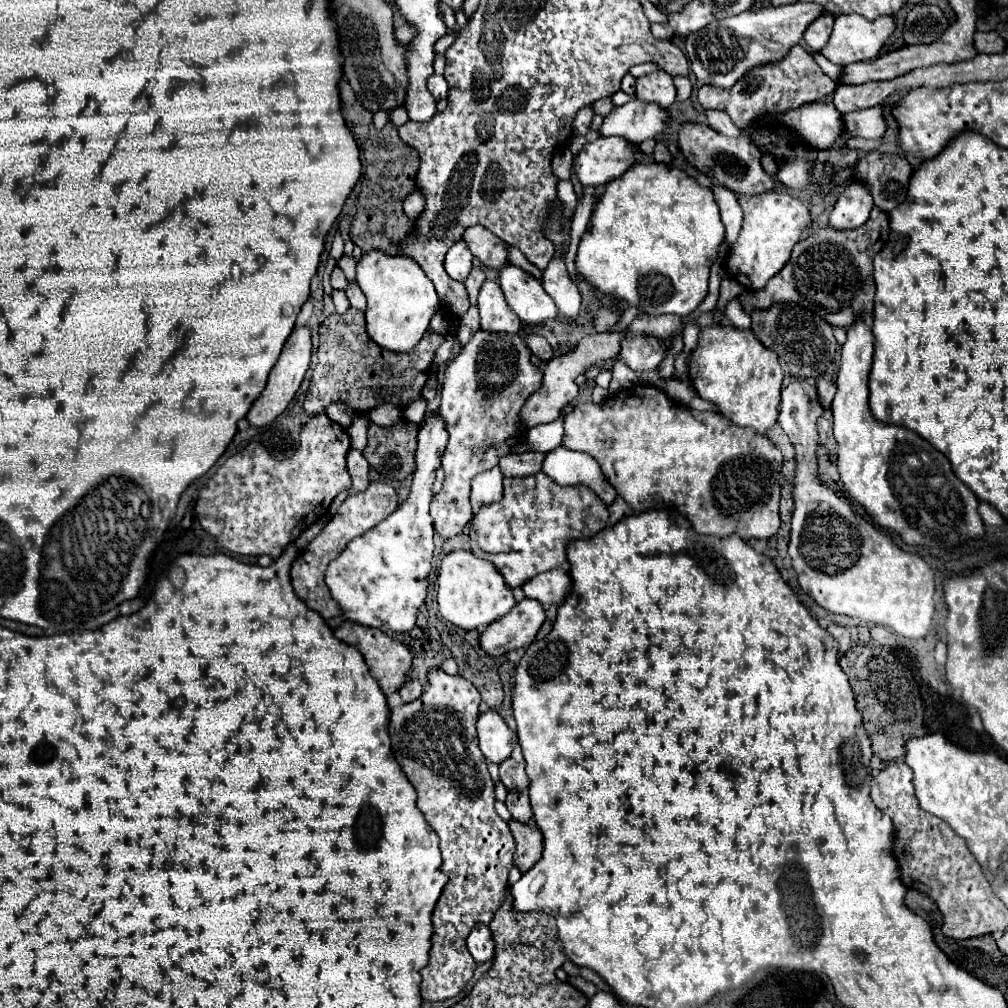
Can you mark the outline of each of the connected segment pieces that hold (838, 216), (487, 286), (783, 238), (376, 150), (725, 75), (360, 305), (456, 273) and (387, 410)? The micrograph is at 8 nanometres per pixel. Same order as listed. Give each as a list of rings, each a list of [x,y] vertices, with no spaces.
[[[850,184],[838,196],[834,210],[830,212],[828,226],[836,230],[854,230],[860,228],[874,208],[872,196],[864,184]]]
[[[486,280],[478,294],[478,310],[480,310],[480,326],[488,332],[508,332],[516,334],[522,328],[520,318],[508,308],[504,294],[496,282]]]
[[[764,192],[754,196],[742,196],[740,206],[744,210],[744,222],[738,240],[730,248],[726,260],[728,276],[740,282],[748,290],[762,290],[766,282],[778,274],[790,260],[792,248],[802,238],[804,230],[812,224],[810,210],[788,192]]]
[[[360,104],[346,106],[344,114],[346,110],[354,138],[362,152],[362,166],[364,166],[362,192],[358,198],[358,212],[354,214],[354,220],[350,224],[350,238],[364,254],[374,248],[380,248],[386,254],[396,256],[400,252],[400,242],[408,236],[412,228],[412,220],[404,214],[402,202],[410,192],[416,190],[416,172],[420,166],[420,156],[412,146],[400,140],[394,124],[388,122],[382,130],[376,130],[372,124],[372,114],[366,112]]]
[[[794,2],[788,6],[766,6],[760,10],[748,10],[720,22],[712,22],[700,32],[686,38],[686,56],[690,60],[690,70],[704,84],[716,84],[730,88],[748,72],[748,68],[782,60],[784,54],[800,42],[804,30],[820,16],[828,14],[820,4],[814,2]]]
[[[350,284],[348,290],[346,290],[346,296],[348,296],[348,300],[350,300],[350,306],[358,308],[360,312],[366,310],[366,298],[364,298],[362,290],[358,288],[358,284]]]
[[[462,240],[456,242],[444,258],[444,268],[446,268],[448,276],[456,282],[464,282],[472,270],[472,258],[474,256],[472,256],[472,252],[468,252],[466,244]]]
[[[380,404],[370,410],[370,420],[376,422],[378,426],[392,426],[396,420],[400,420],[402,412],[394,404]]]

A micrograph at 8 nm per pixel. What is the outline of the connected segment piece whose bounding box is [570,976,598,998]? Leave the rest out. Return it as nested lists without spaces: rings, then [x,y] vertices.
[[[574,976],[570,984],[574,984],[574,986],[576,986],[580,992],[584,992],[588,998],[592,998],[592,996],[598,992],[598,988],[596,988],[592,982],[586,982],[582,976]]]

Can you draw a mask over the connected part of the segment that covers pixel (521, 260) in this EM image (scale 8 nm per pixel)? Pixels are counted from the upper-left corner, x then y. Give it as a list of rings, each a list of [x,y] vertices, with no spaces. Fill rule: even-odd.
[[[506,246],[506,250],[508,250],[508,260],[510,260],[512,264],[524,268],[524,270],[530,272],[532,276],[538,276],[538,280],[542,278],[542,270],[538,270],[534,264],[530,264],[530,262],[526,260],[526,256],[524,256],[518,248],[514,248],[514,246]]]

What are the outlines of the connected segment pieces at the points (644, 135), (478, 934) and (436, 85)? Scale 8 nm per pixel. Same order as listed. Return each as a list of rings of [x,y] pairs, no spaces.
[[[632,98],[628,104],[614,108],[602,122],[600,136],[620,136],[632,144],[658,138],[670,124],[670,112],[656,102]]]
[[[484,924],[476,926],[470,932],[470,936],[466,938],[466,944],[468,944],[468,952],[476,962],[486,962],[494,956],[494,940],[492,940],[490,928]]]
[[[432,74],[432,76],[428,78],[428,90],[430,90],[430,94],[432,94],[436,100],[448,98],[448,82],[446,82],[446,78],[440,76],[440,74]]]

